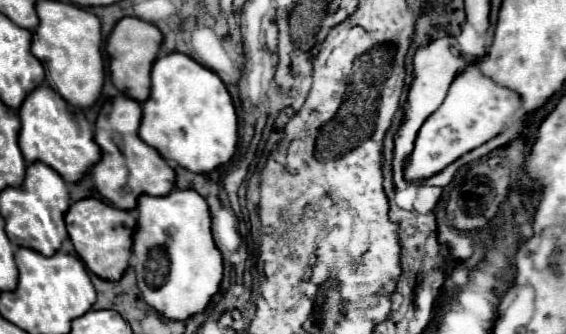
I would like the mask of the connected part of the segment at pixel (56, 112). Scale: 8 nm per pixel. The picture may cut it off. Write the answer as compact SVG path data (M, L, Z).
M38 86L20 106L20 148L26 162L42 162L54 168L66 182L78 182L90 172L90 164L98 160L98 144L94 144L94 128L86 120L78 120L78 112L68 108L68 102L50 86Z

